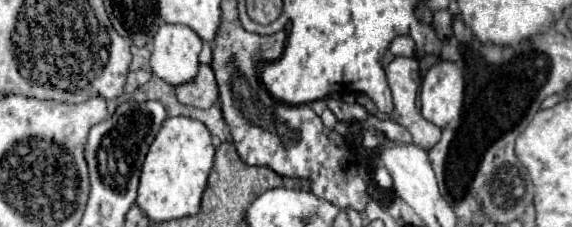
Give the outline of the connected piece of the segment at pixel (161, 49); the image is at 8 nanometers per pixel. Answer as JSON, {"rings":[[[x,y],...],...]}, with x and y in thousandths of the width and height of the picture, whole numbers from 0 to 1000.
{"rings":[[[283,106],[269,159],[262,300],[297,379],[329,370],[346,326],[350,220],[353,176],[329,115]]]}

